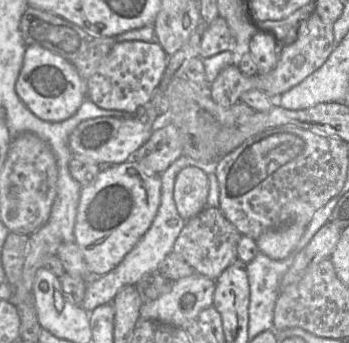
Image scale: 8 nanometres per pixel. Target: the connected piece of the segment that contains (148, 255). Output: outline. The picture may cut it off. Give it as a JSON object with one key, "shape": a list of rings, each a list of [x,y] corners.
{"shape":[[[180,156],[163,173],[161,173],[161,201],[158,212],[144,236],[135,247],[125,256],[122,262],[109,273],[88,282],[81,307],[87,312],[92,312],[99,306],[113,302],[118,292],[125,286],[134,285],[146,274],[159,271],[159,266],[165,257],[173,252],[173,246],[186,221],[179,215],[174,201],[174,186],[178,173],[188,166],[195,166],[203,169],[208,174],[209,192],[207,207],[216,208],[219,184],[215,174],[215,164],[203,164],[188,156]]]}

